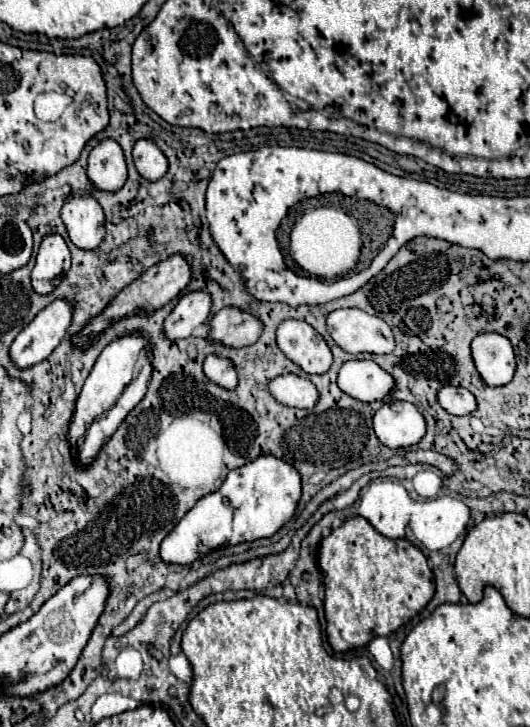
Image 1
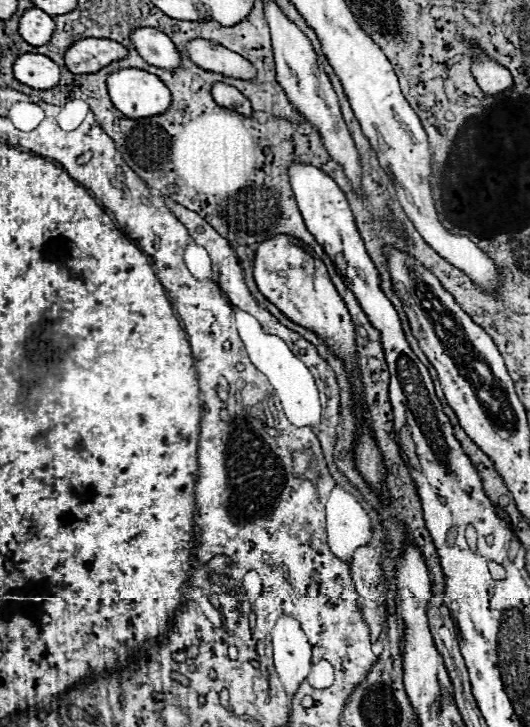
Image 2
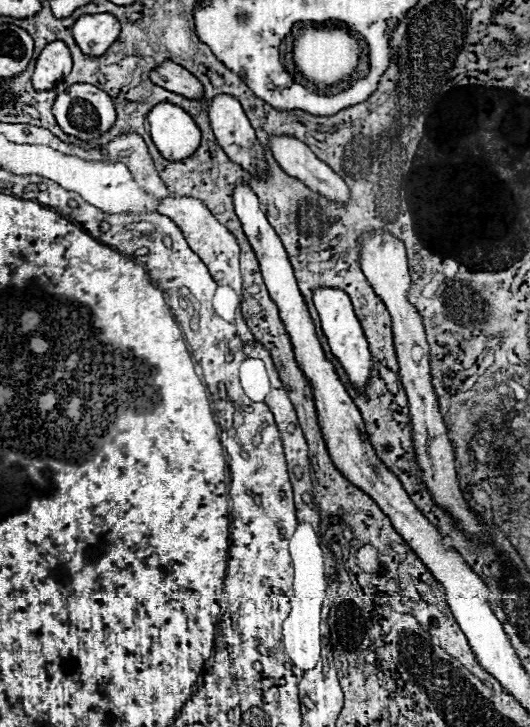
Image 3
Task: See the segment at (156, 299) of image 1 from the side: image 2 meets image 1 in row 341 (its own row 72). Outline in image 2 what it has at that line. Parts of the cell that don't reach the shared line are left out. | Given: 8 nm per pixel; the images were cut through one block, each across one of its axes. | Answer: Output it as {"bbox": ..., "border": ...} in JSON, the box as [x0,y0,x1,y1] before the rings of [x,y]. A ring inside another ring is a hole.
{"bbox":[64,38,128,74],"border":[[[84,38],[68,48],[64,60],[68,70],[74,74],[92,74],[116,60],[122,60],[124,56],[128,56],[128,48],[120,42],[106,38]]]}

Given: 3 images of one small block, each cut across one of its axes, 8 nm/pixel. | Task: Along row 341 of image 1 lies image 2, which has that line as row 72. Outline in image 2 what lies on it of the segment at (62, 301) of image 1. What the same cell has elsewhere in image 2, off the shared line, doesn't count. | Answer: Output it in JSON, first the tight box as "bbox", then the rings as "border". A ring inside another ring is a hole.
{"bbox":[14,54,60,90],"border":[[[22,54],[14,62],[14,76],[36,90],[52,90],[60,84],[60,68],[42,54]]]}

